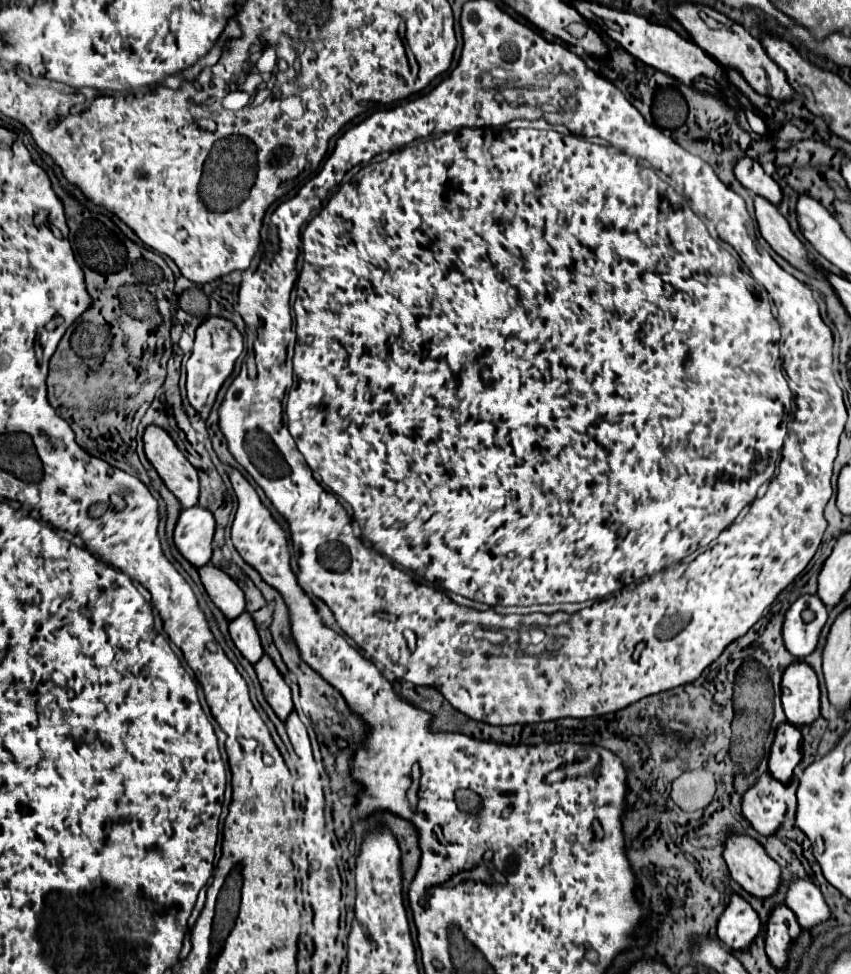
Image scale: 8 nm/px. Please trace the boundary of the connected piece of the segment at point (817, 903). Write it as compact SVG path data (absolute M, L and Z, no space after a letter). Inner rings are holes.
M792 879L786 891L786 905L794 911L798 917L798 923L808 929L816 923L828 919L830 909L820 893L820 889L806 879Z

